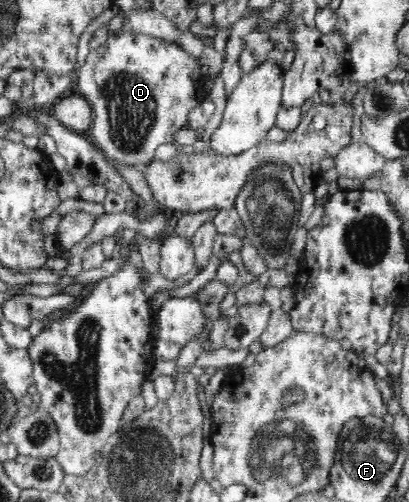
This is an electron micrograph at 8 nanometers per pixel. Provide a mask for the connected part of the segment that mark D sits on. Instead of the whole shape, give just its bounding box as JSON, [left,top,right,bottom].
[77,30,203,169]

